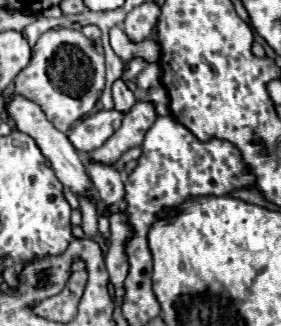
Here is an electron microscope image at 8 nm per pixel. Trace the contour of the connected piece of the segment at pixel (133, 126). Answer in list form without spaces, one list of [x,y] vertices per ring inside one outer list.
[[[138,99],[132,107],[132,111],[128,111],[122,119],[120,129],[96,151],[92,151],[88,155],[88,159],[92,161],[100,161],[100,163],[114,163],[120,159],[122,153],[126,153],[130,147],[138,147],[142,145],[142,139],[146,135],[146,131],[152,127],[152,123],[156,121],[156,109],[154,103]]]

